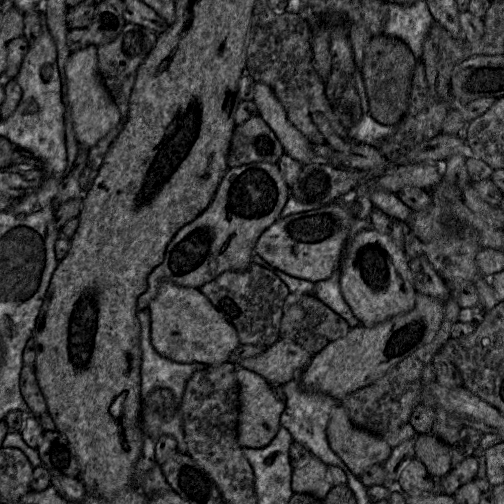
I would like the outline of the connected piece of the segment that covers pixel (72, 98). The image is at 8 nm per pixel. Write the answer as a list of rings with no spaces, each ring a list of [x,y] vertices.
[[[86,47],[72,52],[65,65],[68,112],[79,146],[92,148],[110,130],[121,123],[121,115],[98,72],[97,47]]]

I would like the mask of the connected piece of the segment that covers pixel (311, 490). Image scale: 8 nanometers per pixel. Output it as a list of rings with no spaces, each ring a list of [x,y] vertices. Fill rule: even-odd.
[[[310,454],[305,464],[294,467],[292,470],[291,489],[293,493],[309,494],[322,500],[331,487],[327,465],[312,454]]]

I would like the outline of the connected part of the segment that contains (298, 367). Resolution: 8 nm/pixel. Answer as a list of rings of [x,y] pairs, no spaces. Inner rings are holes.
[[[279,339],[261,354],[239,361],[237,366],[260,375],[269,384],[282,386],[298,378],[312,357],[298,344]]]

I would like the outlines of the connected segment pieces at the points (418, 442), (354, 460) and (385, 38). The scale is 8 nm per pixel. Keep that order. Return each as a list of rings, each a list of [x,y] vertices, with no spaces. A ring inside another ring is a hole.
[[[418,434],[414,444],[415,458],[421,461],[437,482],[449,473],[451,448],[434,434]]]
[[[340,404],[331,413],[326,438],[330,449],[356,477],[373,464],[383,464],[392,451],[382,437],[353,425]]]
[[[384,33],[372,36],[365,49],[360,72],[368,99],[368,113],[377,123],[396,125],[403,118],[408,107],[416,61],[412,51],[402,40]]]

